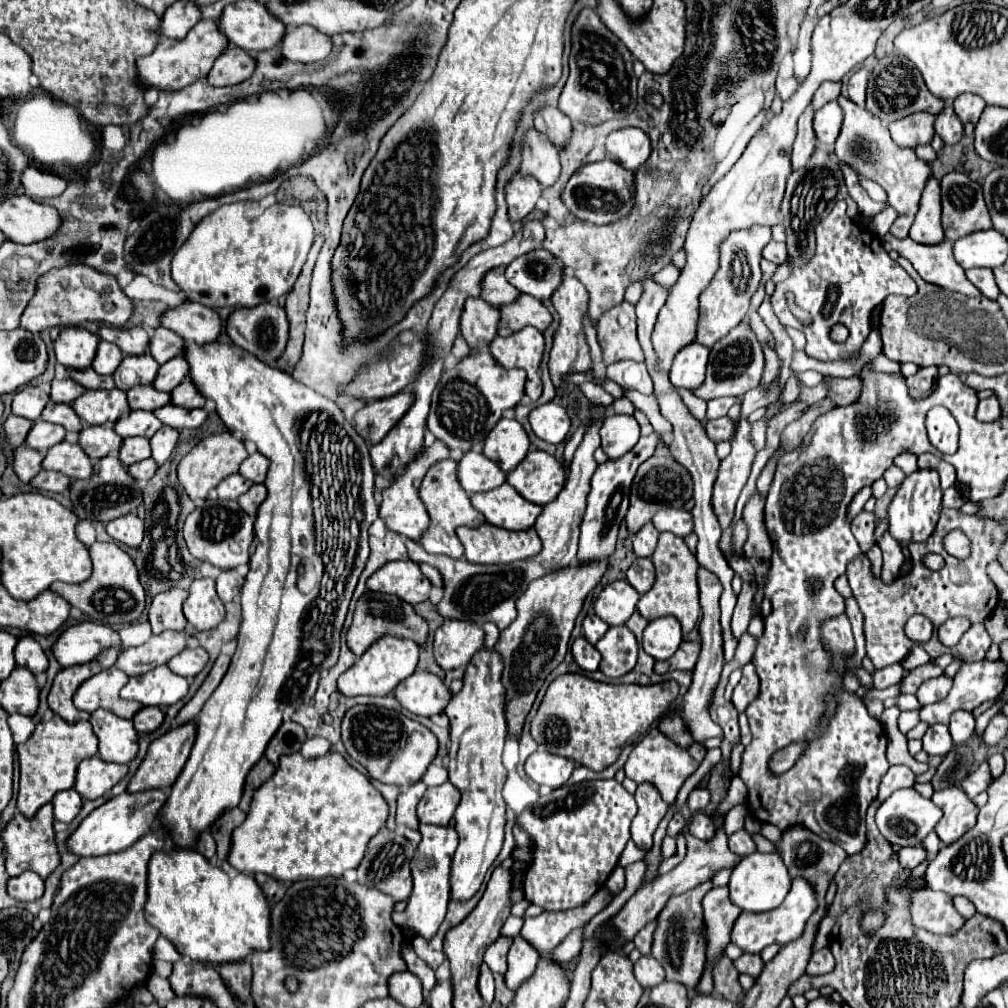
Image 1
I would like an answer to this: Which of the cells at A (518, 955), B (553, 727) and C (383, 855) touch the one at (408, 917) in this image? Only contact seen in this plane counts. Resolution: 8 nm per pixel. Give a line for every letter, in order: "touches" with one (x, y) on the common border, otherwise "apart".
A: apart
B: apart
C: touches (411, 873)

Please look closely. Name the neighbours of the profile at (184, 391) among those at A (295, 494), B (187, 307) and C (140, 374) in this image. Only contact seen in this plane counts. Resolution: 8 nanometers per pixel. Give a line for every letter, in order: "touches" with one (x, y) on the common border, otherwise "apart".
A: touches (197, 388)
B: apart
C: apart

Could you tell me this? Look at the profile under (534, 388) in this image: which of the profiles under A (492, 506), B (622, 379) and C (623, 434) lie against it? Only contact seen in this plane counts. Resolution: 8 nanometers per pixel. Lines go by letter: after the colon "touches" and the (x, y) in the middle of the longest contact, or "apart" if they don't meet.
A: apart
B: apart
C: apart

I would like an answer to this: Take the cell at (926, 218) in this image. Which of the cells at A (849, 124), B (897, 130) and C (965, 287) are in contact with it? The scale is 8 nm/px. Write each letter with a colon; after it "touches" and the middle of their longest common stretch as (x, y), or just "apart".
A: touches (918, 205)
B: apart
C: touches (925, 244)

